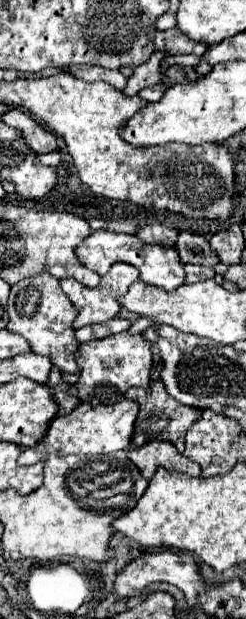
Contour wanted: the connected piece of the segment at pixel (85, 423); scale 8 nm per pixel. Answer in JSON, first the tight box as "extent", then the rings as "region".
{"extent":[18,399,138,465],"region":[[[122,399],[110,407],[92,407],[90,403],[82,403],[74,413],[66,417],[56,417],[50,423],[50,431],[46,433],[44,441],[34,447],[22,451],[18,465],[34,465],[38,461],[46,461],[50,453],[56,455],[108,455],[120,449],[130,447],[130,437],[134,433],[134,421],[138,417],[138,403],[130,399]]]}

